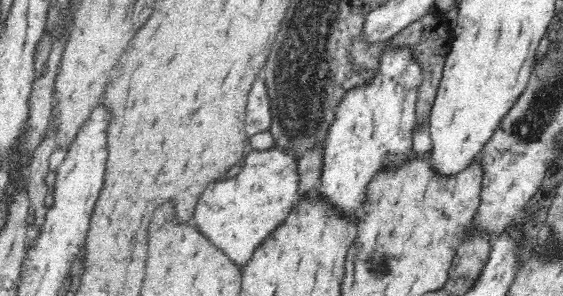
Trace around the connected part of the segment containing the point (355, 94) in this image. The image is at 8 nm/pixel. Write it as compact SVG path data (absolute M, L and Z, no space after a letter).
M392 47L383 51L380 63L381 69L371 85L352 89L341 100L323 149L322 173L315 195L330 211L349 222L356 223L367 197L368 185L379 171L387 171L385 167L403 167L411 157L411 129L415 117L417 85L421 81L420 68L409 58L407 50Z

